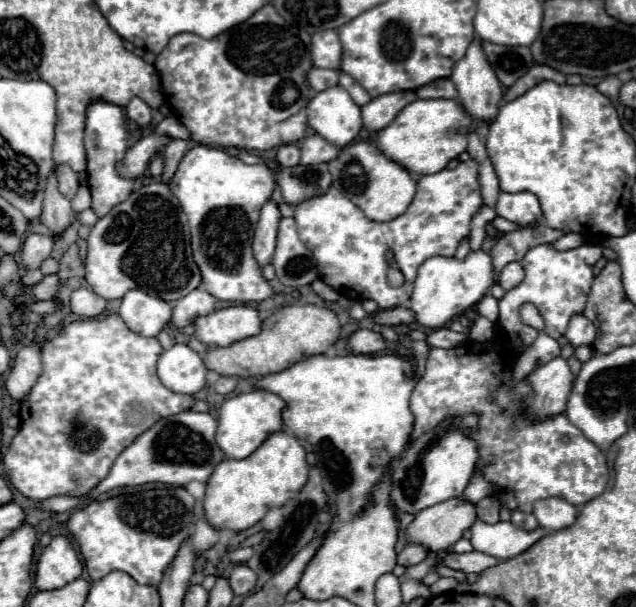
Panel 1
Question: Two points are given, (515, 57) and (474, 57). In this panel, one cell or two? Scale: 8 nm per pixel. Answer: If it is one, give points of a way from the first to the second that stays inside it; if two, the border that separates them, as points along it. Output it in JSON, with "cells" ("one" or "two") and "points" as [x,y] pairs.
{"cells":"two","points":[[482,41],[482,47],[488,61],[502,87],[505,88]]}

